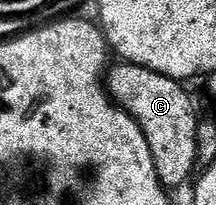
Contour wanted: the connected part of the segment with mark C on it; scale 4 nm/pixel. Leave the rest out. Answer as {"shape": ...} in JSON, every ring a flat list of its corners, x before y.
{"shape":[[127,61,113,62,106,71,106,90,112,102,119,104,142,129,154,157,155,171,168,189,182,184,198,165,197,129,200,121,196,119,192,101,183,87,179,80]]}

